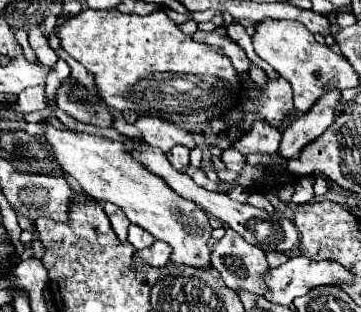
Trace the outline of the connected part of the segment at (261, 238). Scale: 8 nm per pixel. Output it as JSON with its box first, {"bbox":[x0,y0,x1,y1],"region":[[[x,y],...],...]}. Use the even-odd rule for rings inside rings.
{"bbox":[132,143,298,253],"region":[[[138,143],[138,151],[132,151],[134,157],[142,159],[142,163],[150,169],[150,171],[156,171],[156,175],[160,175],[180,197],[184,199],[192,199],[194,203],[198,203],[206,213],[218,217],[220,221],[228,223],[232,229],[236,229],[240,235],[244,235],[244,239],[256,247],[260,247],[262,251],[278,251],[278,253],[286,253],[290,251],[296,243],[298,243],[298,231],[294,227],[294,223],[284,215],[284,213],[266,213],[262,209],[256,209],[248,203],[238,203],[238,201],[232,201],[228,195],[222,195],[222,193],[214,193],[214,191],[206,191],[202,187],[198,187],[190,175],[186,173],[180,173],[176,171],[170,161],[166,159],[166,155],[162,151],[156,151],[154,147],[146,145],[146,143]]]}

